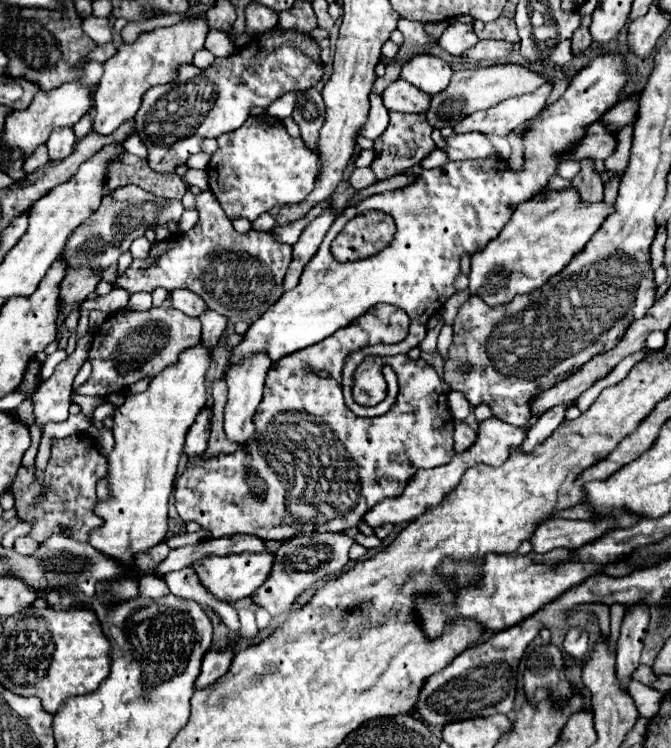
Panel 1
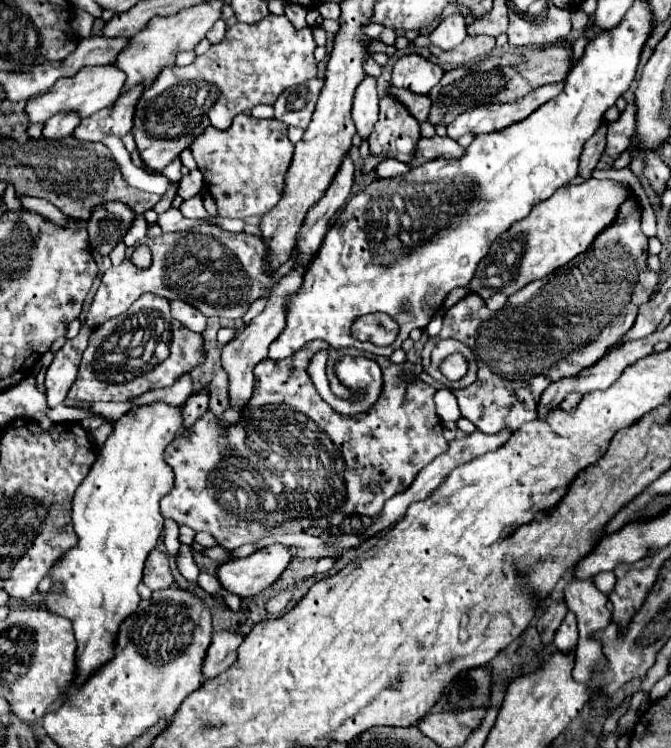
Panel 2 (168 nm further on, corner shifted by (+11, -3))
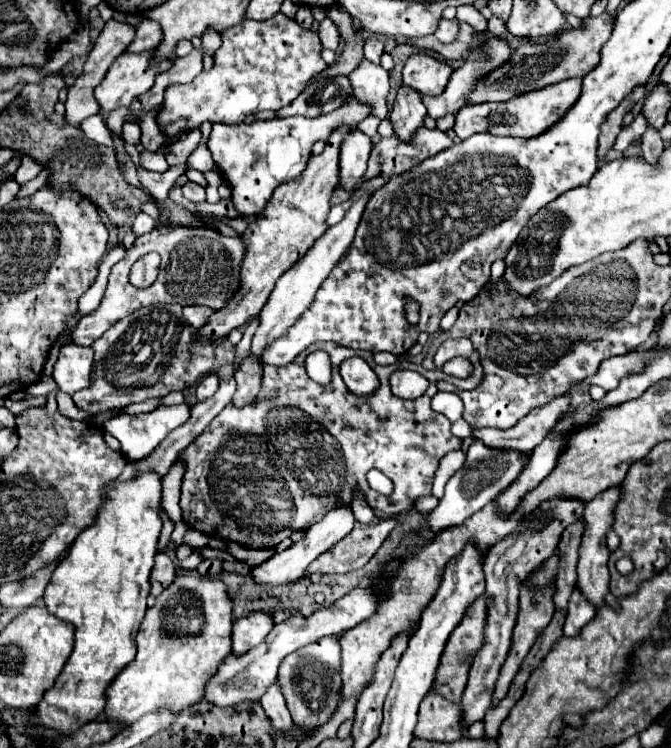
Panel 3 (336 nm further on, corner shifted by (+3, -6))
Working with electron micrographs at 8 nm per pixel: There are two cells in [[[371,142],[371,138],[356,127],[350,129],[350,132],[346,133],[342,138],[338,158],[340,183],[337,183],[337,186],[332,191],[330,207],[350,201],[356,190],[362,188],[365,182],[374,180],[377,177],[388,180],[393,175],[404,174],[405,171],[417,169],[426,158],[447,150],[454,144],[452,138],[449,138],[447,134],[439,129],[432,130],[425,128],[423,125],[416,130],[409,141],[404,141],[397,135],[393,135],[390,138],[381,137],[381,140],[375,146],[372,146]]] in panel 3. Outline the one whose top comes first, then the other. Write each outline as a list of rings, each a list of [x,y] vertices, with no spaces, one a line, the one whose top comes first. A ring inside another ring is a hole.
[[[423,125],[416,130],[409,141],[404,141],[404,139],[399,138],[397,135],[393,135],[390,138],[381,137],[381,140],[379,140],[375,146],[372,146],[363,179],[349,191],[346,191],[342,184],[337,183],[337,186],[335,186],[335,189],[332,191],[330,207],[350,201],[356,190],[362,188],[365,182],[374,180],[377,177],[388,180],[390,177],[393,177],[393,175],[404,174],[405,171],[417,169],[421,162],[424,162],[426,158],[432,157],[443,150],[447,150],[447,148],[453,146],[453,144],[454,141],[452,138],[449,138],[447,134],[441,132],[439,129],[432,130],[425,128]]]
[[[359,128],[344,135],[339,148],[340,184],[349,191],[363,179],[372,149],[372,140]]]

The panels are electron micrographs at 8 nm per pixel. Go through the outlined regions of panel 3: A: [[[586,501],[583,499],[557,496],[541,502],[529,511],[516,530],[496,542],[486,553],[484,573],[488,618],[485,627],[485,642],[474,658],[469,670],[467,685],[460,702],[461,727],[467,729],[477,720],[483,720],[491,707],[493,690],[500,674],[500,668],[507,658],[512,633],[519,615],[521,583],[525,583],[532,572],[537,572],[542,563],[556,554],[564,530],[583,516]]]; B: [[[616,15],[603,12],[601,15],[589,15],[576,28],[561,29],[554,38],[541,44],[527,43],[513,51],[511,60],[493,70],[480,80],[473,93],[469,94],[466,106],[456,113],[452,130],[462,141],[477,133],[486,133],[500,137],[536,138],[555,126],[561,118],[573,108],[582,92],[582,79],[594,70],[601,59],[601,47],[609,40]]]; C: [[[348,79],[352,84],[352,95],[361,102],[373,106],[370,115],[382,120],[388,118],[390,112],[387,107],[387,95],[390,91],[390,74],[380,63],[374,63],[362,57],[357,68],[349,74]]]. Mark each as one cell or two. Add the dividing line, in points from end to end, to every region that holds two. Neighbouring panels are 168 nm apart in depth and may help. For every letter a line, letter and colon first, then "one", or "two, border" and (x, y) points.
A: one
B: two, border (582, 78), (562, 79), (504, 101), (480, 101), (466, 105)
C: one

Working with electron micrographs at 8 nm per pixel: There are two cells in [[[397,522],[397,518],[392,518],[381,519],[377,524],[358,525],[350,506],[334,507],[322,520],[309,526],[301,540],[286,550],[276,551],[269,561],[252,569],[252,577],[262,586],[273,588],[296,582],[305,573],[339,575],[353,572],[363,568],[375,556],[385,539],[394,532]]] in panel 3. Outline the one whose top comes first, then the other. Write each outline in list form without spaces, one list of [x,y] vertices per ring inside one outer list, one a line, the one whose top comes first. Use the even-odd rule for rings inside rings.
[[[350,506],[334,507],[326,512],[322,520],[309,526],[309,529],[304,531],[305,535],[301,540],[293,543],[286,550],[276,551],[269,561],[252,569],[252,577],[266,588],[296,582],[306,573],[308,566],[312,565],[313,561],[316,561],[321,554],[328,553],[328,550],[333,549],[333,546],[336,546],[340,540],[348,537],[356,525],[353,509]]]
[[[392,518],[381,519],[377,524],[357,524],[348,537],[313,561],[306,573],[339,575],[363,568],[375,556],[389,534],[394,532],[397,522],[397,518]]]

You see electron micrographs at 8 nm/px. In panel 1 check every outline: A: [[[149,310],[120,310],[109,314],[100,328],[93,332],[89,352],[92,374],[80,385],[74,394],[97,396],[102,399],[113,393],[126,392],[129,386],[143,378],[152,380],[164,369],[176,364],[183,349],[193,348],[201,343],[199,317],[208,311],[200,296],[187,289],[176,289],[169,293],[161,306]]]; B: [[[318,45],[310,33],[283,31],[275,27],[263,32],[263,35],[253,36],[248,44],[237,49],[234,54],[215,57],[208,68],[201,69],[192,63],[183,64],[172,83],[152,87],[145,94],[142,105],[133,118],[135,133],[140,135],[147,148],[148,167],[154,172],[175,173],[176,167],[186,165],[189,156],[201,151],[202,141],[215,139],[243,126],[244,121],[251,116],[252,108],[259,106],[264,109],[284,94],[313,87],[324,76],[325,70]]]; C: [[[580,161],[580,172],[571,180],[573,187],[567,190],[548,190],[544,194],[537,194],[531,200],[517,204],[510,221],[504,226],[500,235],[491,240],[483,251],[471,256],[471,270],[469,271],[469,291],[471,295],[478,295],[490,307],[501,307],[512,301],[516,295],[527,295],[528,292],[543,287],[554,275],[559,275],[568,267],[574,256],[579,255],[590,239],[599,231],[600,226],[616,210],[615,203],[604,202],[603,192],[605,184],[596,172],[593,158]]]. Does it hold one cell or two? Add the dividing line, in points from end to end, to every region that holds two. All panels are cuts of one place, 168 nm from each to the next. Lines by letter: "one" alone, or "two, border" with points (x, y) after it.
A: two, border (169, 297), (170, 303), (185, 315), (198, 318)
B: one
C: two, border (573, 186), (583, 200), (588, 202), (601, 201)

